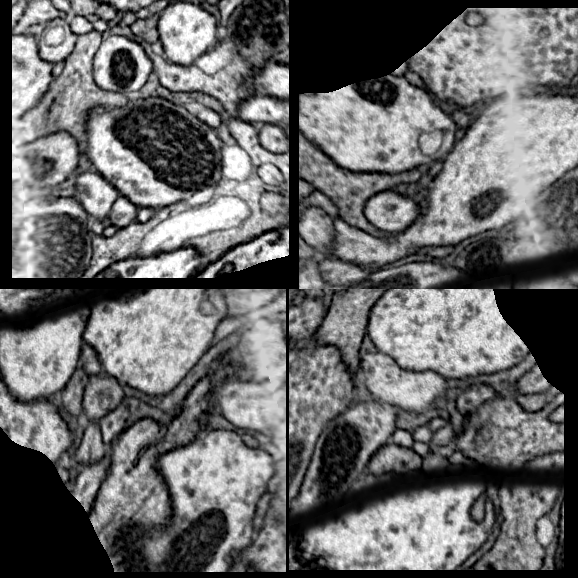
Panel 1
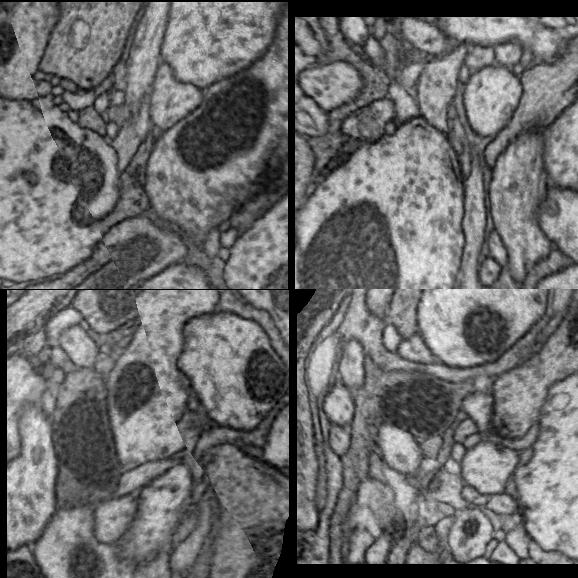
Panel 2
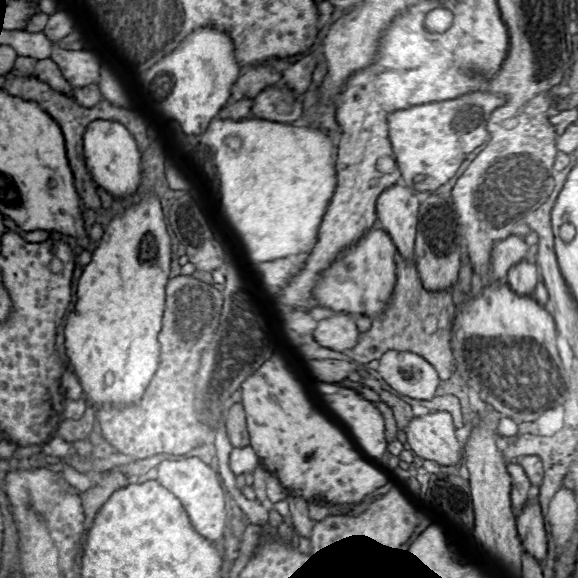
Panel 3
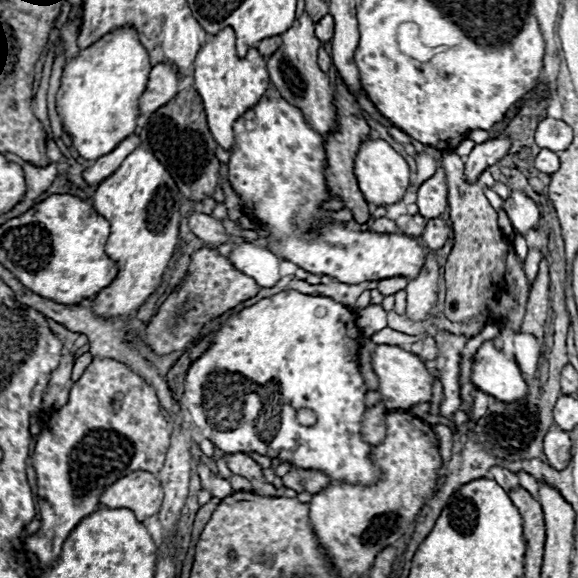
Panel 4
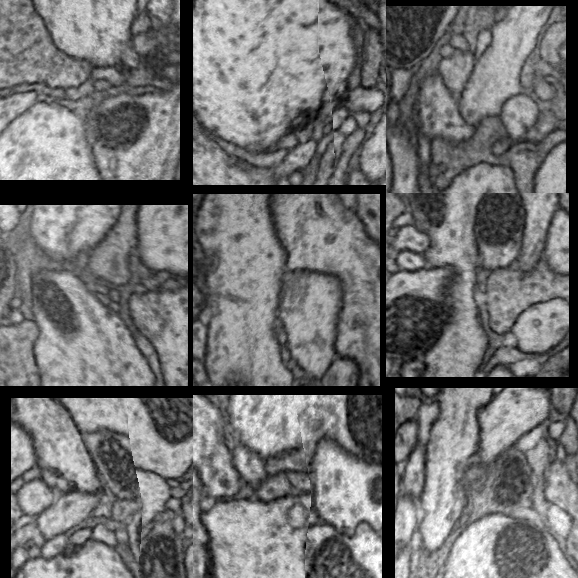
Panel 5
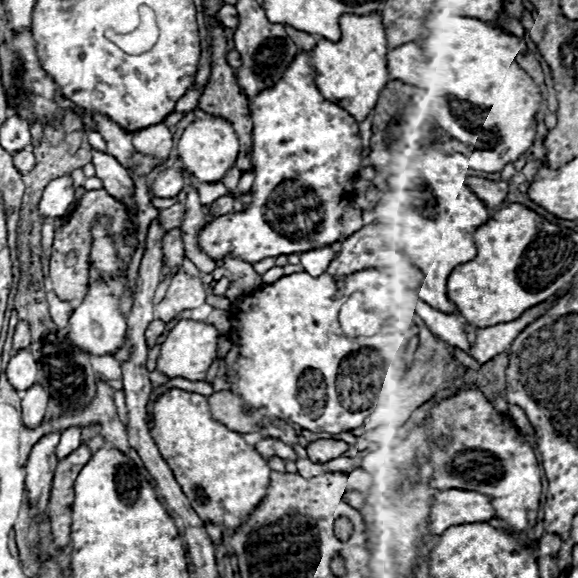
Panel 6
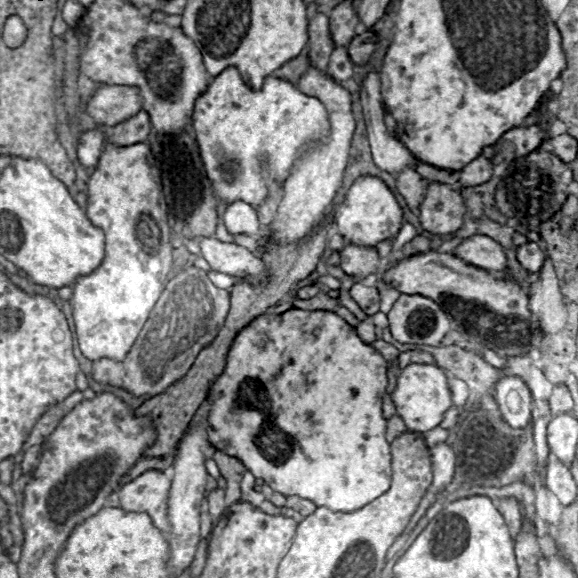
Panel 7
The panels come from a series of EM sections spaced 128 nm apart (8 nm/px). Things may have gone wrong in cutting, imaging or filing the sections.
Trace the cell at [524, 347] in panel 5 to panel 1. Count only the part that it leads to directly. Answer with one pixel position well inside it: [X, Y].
[115, 63]

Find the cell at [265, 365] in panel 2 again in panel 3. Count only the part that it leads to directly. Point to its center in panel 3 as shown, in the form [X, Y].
[20, 155]

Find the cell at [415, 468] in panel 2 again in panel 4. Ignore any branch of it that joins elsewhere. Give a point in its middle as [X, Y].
[496, 376]

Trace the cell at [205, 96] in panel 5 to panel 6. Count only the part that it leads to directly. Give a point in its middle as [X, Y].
[292, 360]

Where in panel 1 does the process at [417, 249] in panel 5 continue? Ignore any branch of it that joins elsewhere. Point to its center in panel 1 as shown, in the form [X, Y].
[92, 189]

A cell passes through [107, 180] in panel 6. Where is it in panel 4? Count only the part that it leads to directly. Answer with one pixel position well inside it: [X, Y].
[496, 148]

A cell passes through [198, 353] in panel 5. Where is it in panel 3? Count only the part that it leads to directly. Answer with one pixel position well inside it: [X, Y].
[569, 141]

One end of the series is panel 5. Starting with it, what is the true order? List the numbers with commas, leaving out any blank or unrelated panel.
5, 3, 1, 7, 2, 4, 6

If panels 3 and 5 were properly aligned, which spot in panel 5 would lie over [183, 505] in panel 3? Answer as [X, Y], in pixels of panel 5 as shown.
[2, 133]

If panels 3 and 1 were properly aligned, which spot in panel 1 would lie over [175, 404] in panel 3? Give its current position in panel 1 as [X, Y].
[324, 408]

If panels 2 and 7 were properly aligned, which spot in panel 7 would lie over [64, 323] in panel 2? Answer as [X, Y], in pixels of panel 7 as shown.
[234, 264]

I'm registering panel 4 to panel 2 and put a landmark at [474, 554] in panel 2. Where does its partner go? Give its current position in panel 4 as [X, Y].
[417, 288]

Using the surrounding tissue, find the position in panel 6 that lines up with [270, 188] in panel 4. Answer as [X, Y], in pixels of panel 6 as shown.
[320, 177]

